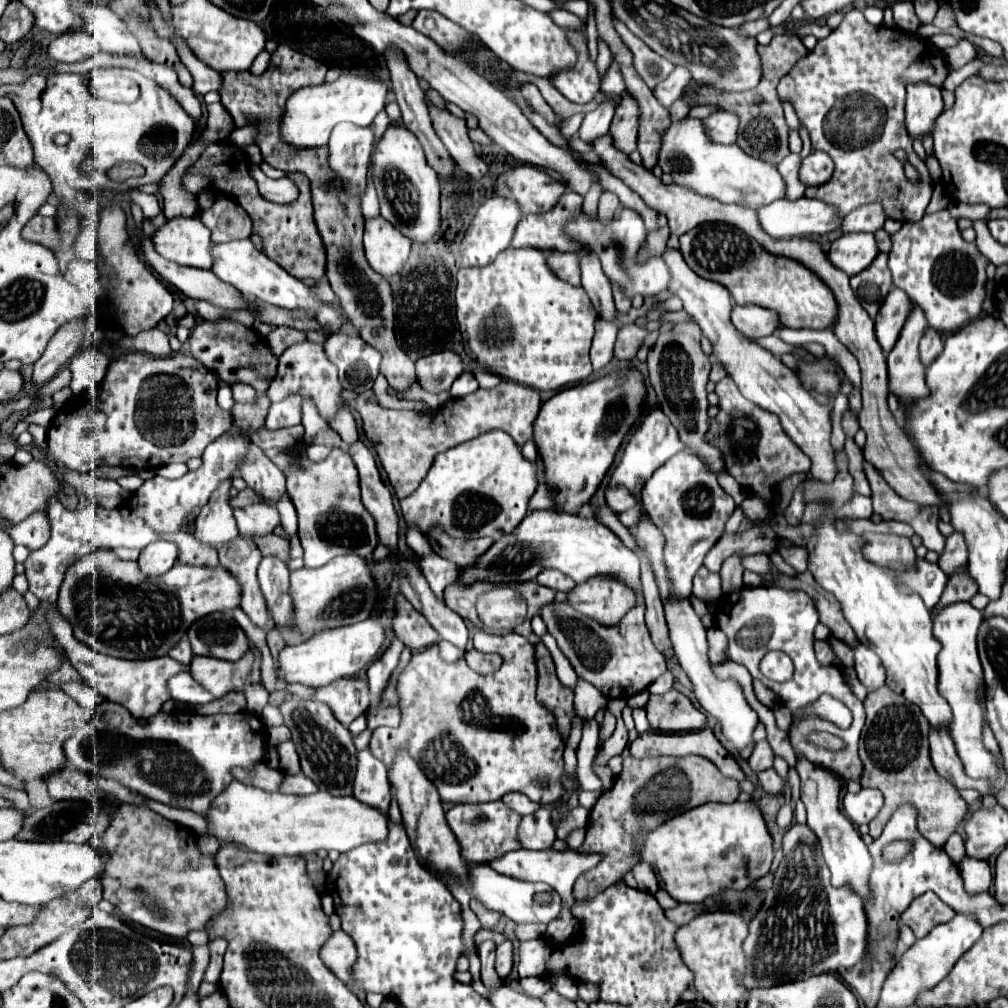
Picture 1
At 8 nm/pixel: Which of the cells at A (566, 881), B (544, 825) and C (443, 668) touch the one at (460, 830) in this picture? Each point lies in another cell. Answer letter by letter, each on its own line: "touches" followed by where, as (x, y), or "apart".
A: touches (504, 854)
B: touches (518, 831)
C: touches (474, 802)

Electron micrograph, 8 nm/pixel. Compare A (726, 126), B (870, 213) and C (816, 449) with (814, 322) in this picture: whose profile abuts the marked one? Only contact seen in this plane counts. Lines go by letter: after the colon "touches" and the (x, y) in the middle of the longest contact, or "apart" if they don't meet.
A: apart
B: apart
C: touches (706, 278)

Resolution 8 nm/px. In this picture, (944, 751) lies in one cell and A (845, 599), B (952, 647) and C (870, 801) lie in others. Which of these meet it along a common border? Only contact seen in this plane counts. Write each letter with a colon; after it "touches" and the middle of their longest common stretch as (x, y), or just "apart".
A: touches (940, 729)
B: touches (963, 764)
C: apart

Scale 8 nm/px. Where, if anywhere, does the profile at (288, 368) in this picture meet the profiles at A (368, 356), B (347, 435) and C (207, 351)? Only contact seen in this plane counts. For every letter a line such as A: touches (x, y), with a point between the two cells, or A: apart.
A: touches (332, 364)
B: touches (337, 414)
C: touches (274, 377)

